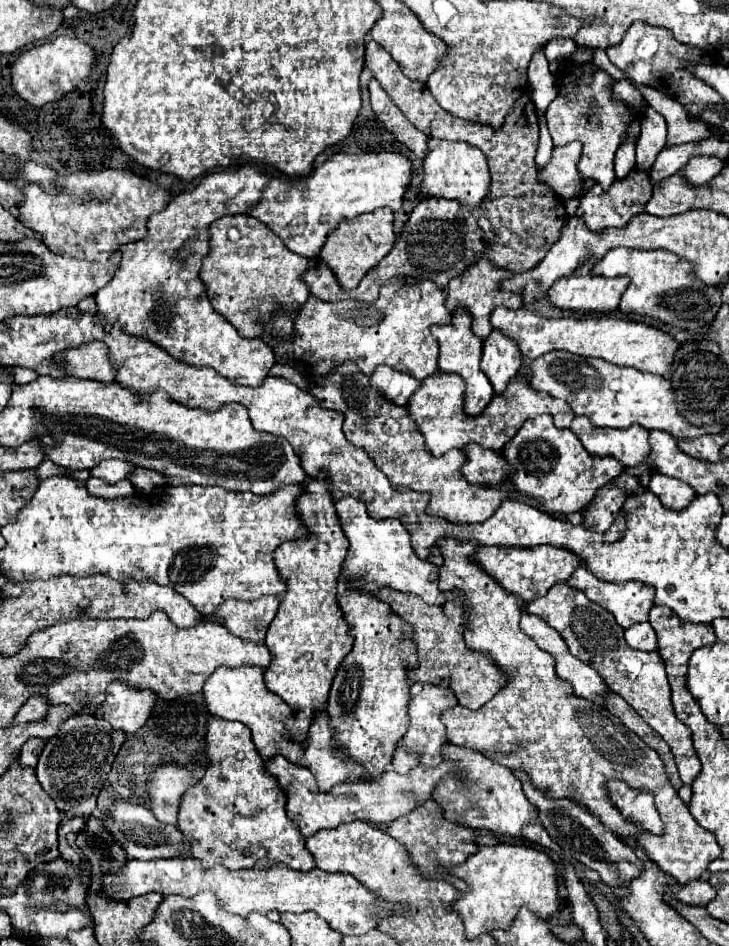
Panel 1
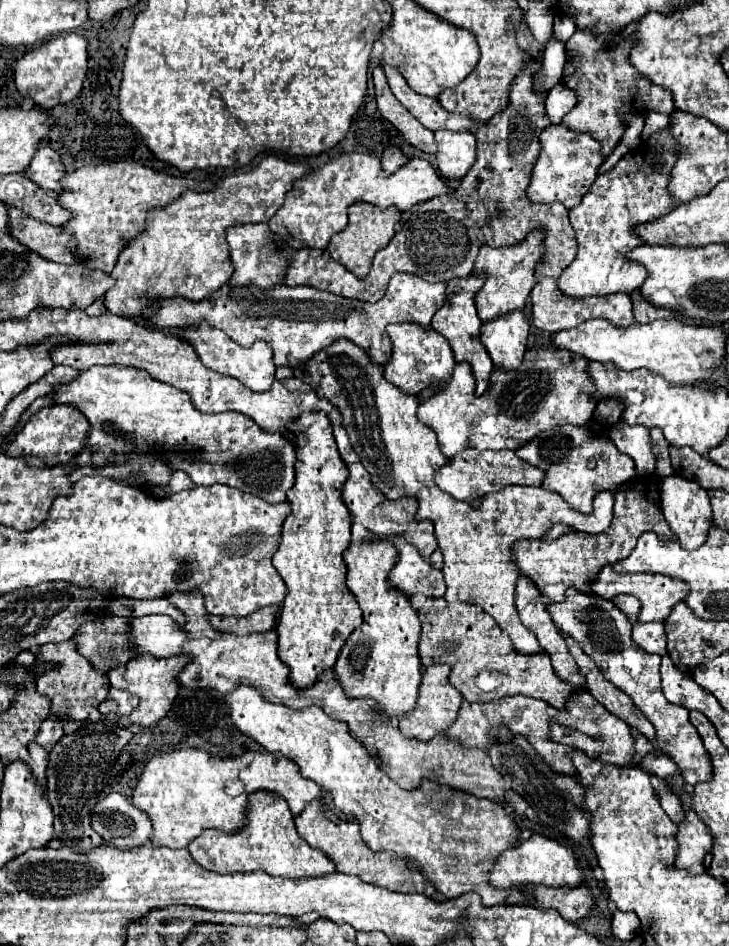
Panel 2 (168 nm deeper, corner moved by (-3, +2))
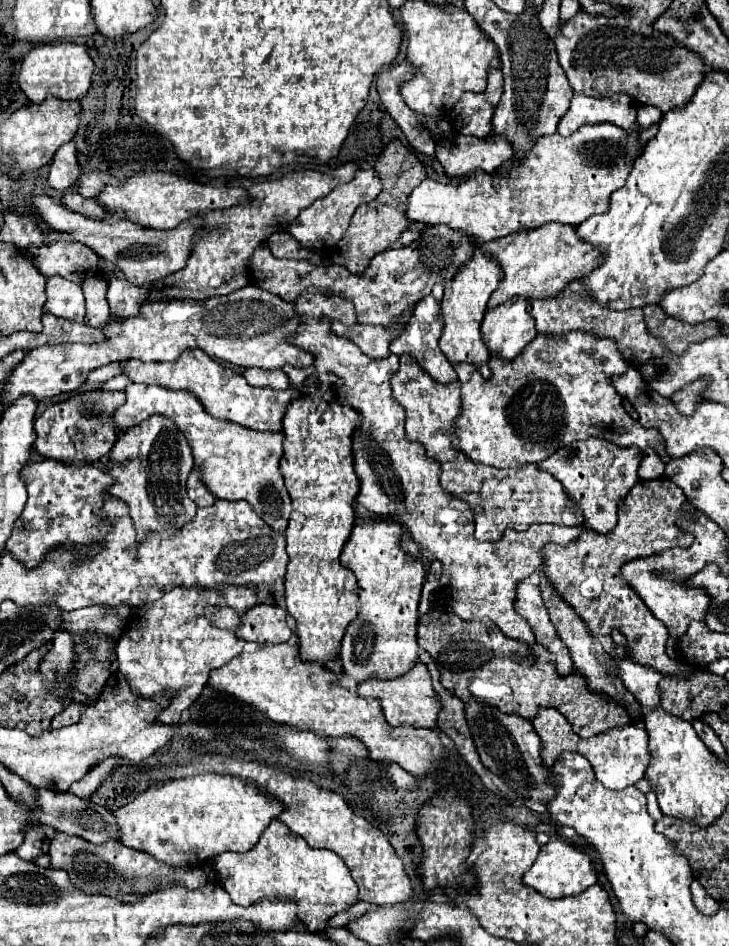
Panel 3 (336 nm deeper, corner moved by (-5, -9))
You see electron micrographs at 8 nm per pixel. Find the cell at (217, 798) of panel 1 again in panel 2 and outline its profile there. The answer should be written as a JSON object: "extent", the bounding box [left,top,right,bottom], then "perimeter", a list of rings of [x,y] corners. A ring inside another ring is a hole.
{"extent":[190,791,336,877],"perimeter":[[[260,791],[250,795],[248,805],[248,823],[238,833],[222,833],[218,829],[206,829],[198,839],[190,843],[192,857],[208,871],[216,873],[250,873],[264,871],[276,877],[322,877],[336,871],[332,859],[310,847],[294,827],[294,817],[288,809],[288,803],[270,791]]]}

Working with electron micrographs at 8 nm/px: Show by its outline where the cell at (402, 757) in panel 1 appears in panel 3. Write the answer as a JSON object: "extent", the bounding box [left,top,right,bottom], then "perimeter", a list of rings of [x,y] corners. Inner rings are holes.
{"extent":[208,642,440,778],"perimeter":[[[286,642],[276,646],[264,646],[256,652],[242,652],[226,666],[212,670],[208,686],[228,692],[246,704],[258,708],[274,722],[308,728],[318,732],[320,736],[356,738],[368,748],[372,760],[384,764],[398,764],[416,778],[428,776],[432,772],[434,760],[438,760],[436,750],[432,752],[432,742],[440,742],[436,730],[390,728],[382,716],[382,710],[378,708],[378,700],[362,698],[346,690],[340,678],[320,664],[298,664],[298,660],[294,660],[294,652],[298,650]]]}

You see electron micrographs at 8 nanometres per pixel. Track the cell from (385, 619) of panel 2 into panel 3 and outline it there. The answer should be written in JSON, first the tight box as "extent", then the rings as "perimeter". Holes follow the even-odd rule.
{"extent":[340,516,424,684],"perimeter":[[[384,516],[356,524],[340,554],[340,564],[352,570],[358,580],[360,596],[360,612],[346,630],[340,652],[344,674],[352,676],[356,684],[370,678],[402,676],[418,660],[416,626],[418,600],[424,584],[424,564],[402,552],[398,546],[400,534],[402,524]]]}

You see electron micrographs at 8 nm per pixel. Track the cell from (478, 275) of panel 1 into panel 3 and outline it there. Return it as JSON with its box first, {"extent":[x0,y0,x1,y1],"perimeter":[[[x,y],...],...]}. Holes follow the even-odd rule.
{"extent":[480,222,600,308],"perimeter":[[[548,222],[534,230],[522,230],[518,234],[504,236],[500,240],[488,242],[480,246],[482,252],[494,260],[502,268],[502,280],[494,294],[488,300],[488,308],[496,308],[502,302],[520,296],[520,298],[534,298],[534,296],[554,296],[560,292],[570,280],[590,274],[600,264],[600,252],[590,248],[590,244],[582,242],[576,236],[574,226]]]}

